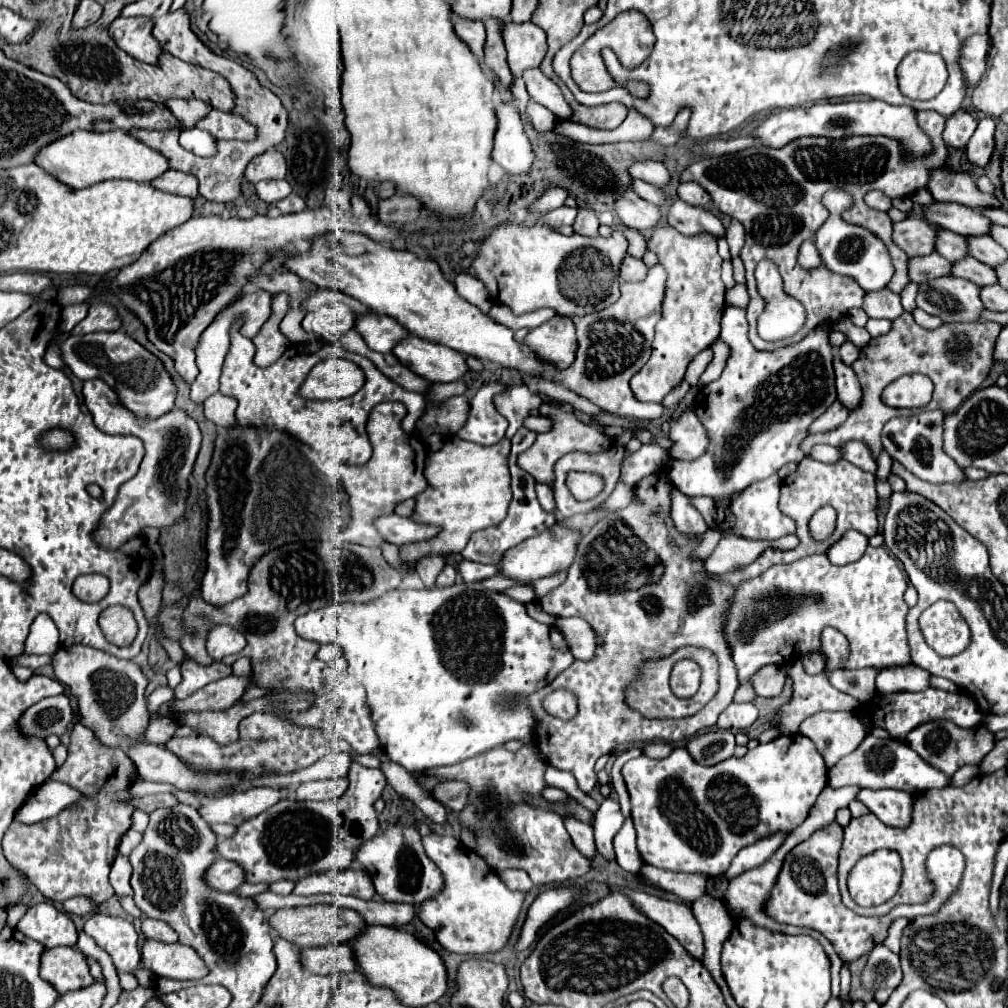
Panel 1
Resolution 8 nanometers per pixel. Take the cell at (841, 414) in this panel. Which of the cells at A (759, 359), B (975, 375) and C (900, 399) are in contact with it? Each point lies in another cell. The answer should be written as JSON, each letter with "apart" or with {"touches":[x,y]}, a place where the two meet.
{"A":{"touches":[820,415]},"B":{"touches":[833,428]},"C":"apart"}

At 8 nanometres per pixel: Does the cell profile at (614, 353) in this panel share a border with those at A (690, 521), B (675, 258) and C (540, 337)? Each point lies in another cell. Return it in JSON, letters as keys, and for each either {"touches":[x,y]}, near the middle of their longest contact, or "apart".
{"A":"apart","B":{"touches":[651,343]},"C":{"touches":[576,342]}}

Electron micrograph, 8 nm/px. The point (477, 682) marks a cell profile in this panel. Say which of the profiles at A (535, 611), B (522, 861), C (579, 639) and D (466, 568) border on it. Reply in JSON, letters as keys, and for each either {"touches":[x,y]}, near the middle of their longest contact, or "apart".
{"A":{"touches":[535,619]},"B":{"touches":[458,762]},"C":{"touches":[565,641]},"D":{"touches":[468,582]}}

